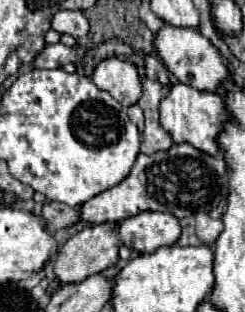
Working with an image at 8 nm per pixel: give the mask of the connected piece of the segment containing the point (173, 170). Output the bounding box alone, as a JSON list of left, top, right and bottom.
[79,144,225,222]

